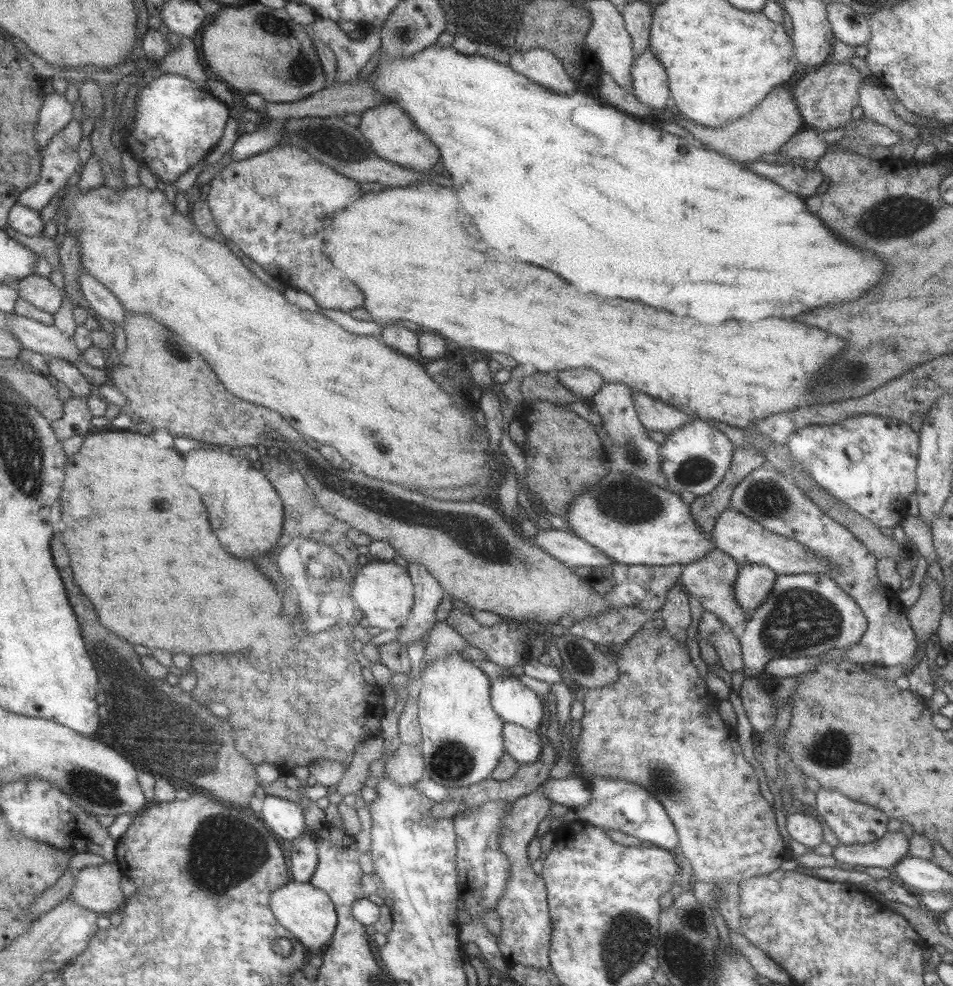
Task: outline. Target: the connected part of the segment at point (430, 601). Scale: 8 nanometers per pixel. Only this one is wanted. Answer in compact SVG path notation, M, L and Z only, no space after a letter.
M407 561L406 571L413 583L414 595L411 614L399 627L395 637L395 641L403 645L417 640L425 642L427 632L436 622L435 608L445 595L445 592L439 588L439 584L433 580L433 576L427 574L427 570L421 564Z

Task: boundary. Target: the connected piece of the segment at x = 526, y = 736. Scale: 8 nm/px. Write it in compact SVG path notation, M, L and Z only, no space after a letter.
M505 722L501 737L504 742L504 750L515 762L521 765L535 763L540 758L541 739L536 732L525 730L519 724Z

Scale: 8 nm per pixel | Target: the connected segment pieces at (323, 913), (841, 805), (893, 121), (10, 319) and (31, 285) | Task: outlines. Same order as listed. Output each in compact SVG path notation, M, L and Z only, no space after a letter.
M290 880L288 884L269 894L269 908L277 922L293 934L308 953L320 953L329 944L336 926L336 910L325 892L314 888L308 882Z
M820 787L814 792L816 795L815 810L819 813L819 820L825 827L828 826L835 834L838 844L863 844L876 841L887 831L887 816L878 808L869 807L861 802L846 798L837 791L826 790Z
M861 79L859 87L859 102L861 107L861 119L866 119L880 125L885 125L899 133L902 140L913 140L918 136L918 127L904 122L893 112L892 103L883 94L883 86L870 84Z
M14 312L6 316L4 324L23 347L38 352L44 358L55 357L73 364L77 356L83 356L83 350L75 346L73 339L61 335L55 326L27 319Z
M30 275L19 279L14 285L18 296L43 312L53 314L62 302L62 295L49 279Z

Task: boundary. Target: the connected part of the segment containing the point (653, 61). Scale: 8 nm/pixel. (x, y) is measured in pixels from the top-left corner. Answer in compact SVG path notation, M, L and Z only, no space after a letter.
M645 48L636 59L634 58L629 77L631 93L637 100L651 110L665 108L670 97L667 75L653 52Z

